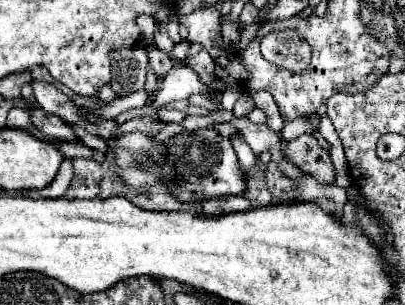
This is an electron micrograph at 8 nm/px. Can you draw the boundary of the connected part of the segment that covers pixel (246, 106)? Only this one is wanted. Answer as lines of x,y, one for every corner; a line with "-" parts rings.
242,95
238,101
236,101
233,114
235,117
240,118
246,116
246,110
253,110
255,108
255,103
252,97
248,97
248,95

